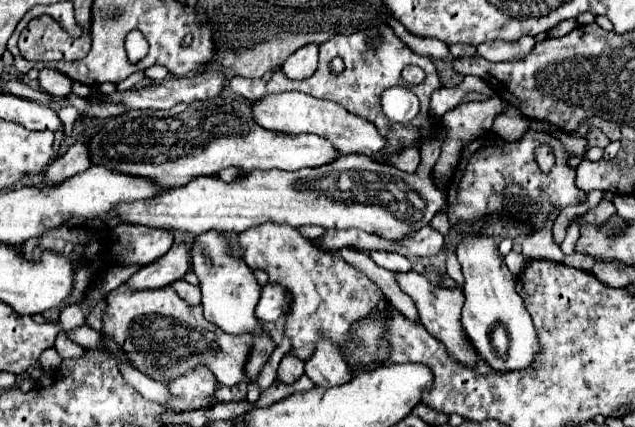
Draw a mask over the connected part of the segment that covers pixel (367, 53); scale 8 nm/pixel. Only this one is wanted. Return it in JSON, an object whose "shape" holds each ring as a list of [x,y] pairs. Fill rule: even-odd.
{"shape":[[[379,25],[379,27],[373,27],[375,33],[379,33],[383,37],[383,43],[379,49],[367,49],[365,45],[365,39],[367,35],[373,35],[373,33],[365,33],[365,31],[359,31],[359,33],[351,33],[351,35],[335,35],[333,39],[329,39],[327,43],[323,43],[319,47],[319,67],[317,71],[303,79],[303,81],[293,81],[293,79],[287,79],[281,71],[273,73],[273,77],[267,81],[263,79],[255,79],[255,81],[247,81],[243,77],[233,77],[229,81],[229,89],[245,99],[259,99],[259,97],[265,97],[265,95],[271,95],[271,93],[283,93],[283,91],[301,91],[301,93],[307,93],[307,95],[313,95],[313,97],[319,97],[319,99],[329,99],[329,101],[335,101],[339,105],[343,105],[349,113],[353,115],[359,115],[363,119],[369,119],[375,123],[379,135],[387,141],[387,145],[383,147],[383,151],[379,153],[379,163],[385,163],[385,159],[389,157],[395,157],[397,155],[397,141],[399,137],[407,141],[407,145],[415,145],[419,151],[421,151],[421,145],[427,143],[429,139],[435,139],[441,131],[441,125],[439,121],[431,119],[431,111],[429,111],[429,81],[441,81],[441,75],[439,71],[435,69],[435,65],[431,63],[429,57],[421,57],[417,53],[413,53],[395,33],[389,25]],[[333,57],[341,57],[345,61],[345,71],[341,75],[333,75],[329,71],[329,61]],[[407,65],[419,65],[427,77],[421,85],[413,85],[411,91],[419,97],[421,101],[421,111],[419,115],[409,121],[409,123],[393,123],[393,131],[389,131],[389,119],[383,115],[381,111],[381,93],[389,87],[389,85],[405,85],[403,79],[401,79],[401,71],[403,67]]]}

